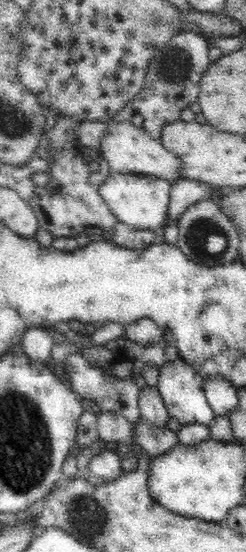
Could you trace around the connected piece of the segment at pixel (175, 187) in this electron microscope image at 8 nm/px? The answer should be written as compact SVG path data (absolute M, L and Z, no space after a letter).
M185 178L173 183L170 188L166 221L163 223L163 226L155 229L156 233L162 235L164 229L174 220L177 220L190 205L194 205L194 203L200 200L210 199L210 193L216 191L216 188L220 187L210 186L210 184Z

